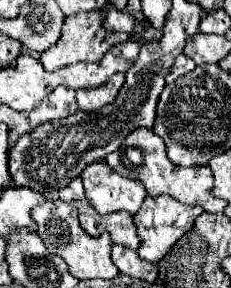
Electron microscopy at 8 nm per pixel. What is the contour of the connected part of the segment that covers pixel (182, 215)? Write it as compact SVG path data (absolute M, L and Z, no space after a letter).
M145 197L141 209L135 215L135 225L137 225L137 233L143 239L143 245L137 249L137 253L151 263L157 263L157 259L165 257L171 249L171 245L185 235L185 231L189 231L189 227L193 227L193 221L197 215L201 215L203 209L201 207L193 207L193 205L183 205L173 197Z

